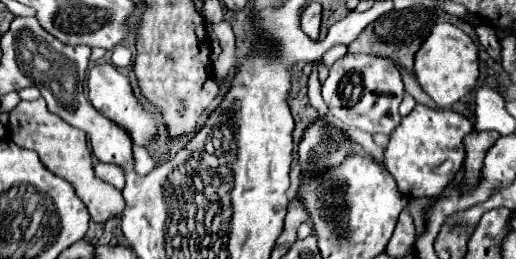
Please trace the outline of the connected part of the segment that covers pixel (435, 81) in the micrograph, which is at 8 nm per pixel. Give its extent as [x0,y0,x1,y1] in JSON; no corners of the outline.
[414,24,478,108]

